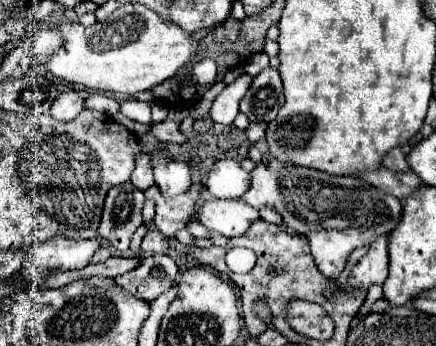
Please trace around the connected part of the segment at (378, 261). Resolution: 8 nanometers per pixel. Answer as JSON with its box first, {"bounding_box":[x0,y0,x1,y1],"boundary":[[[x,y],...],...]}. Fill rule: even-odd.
{"bounding_box":[348,234,388,290],"boundary":[[[388,234],[378,236],[368,254],[352,268],[348,286],[368,290],[372,284],[380,284],[388,278]]]}

